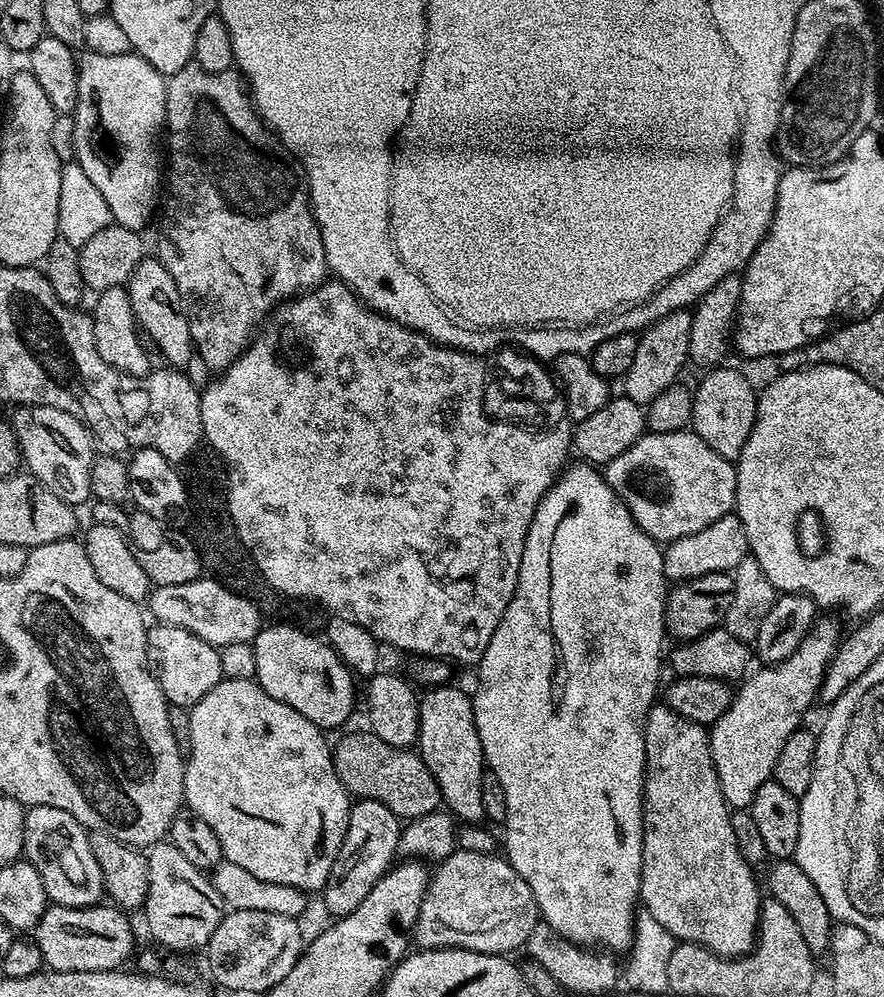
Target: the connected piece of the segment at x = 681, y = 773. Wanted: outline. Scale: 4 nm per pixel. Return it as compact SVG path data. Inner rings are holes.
M653 703L652 709L644 723L644 849L642 850L642 870L640 871L640 898L639 903L643 911L654 916L677 941L686 944L697 944L709 948L715 956L735 958L746 956L756 946L756 937L760 926L760 906L762 895L756 885L756 876L753 865L742 858L742 850L738 846L738 838L734 838L733 827L730 826L731 811L724 801L722 786L718 782L718 774L712 757L710 732L705 725L696 724L690 718L682 718L674 710L670 710L667 703Z

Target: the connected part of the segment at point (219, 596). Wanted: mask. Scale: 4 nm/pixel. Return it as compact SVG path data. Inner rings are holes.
M211 578L182 582L178 586L153 587L146 608L150 616L152 611L153 621L190 630L218 650L230 646L230 642L251 644L262 627L262 613L252 601Z

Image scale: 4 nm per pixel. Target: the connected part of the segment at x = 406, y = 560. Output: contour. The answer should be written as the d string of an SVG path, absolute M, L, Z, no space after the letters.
M335 278L325 279L318 288L284 301L274 313L280 332L288 340L300 340L308 355L305 364L287 364L280 352L280 336L261 331L248 349L200 394L203 439L207 447L221 456L232 476L232 512L238 534L248 553L269 586L288 598L305 596L317 605L340 614L347 614L361 624L381 645L413 652L416 658L435 658L460 664L479 665L498 622L514 598L522 550L534 510L569 463L574 448L574 428L571 423L556 424L552 432L535 432L516 424L503 424L484 410L486 364L479 356L444 348L416 331L407 323L399 324L389 316L363 304L352 289Z

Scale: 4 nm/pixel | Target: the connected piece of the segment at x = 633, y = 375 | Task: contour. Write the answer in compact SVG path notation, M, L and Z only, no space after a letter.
M691 311L671 312L666 314L666 318L658 318L658 322L639 333L640 341L638 350L634 350L634 363L622 378L623 395L628 396L636 404L647 406L654 402L654 398L658 398L658 394L662 394L662 390L681 379L680 371L683 370L684 364L689 363L691 325Z

